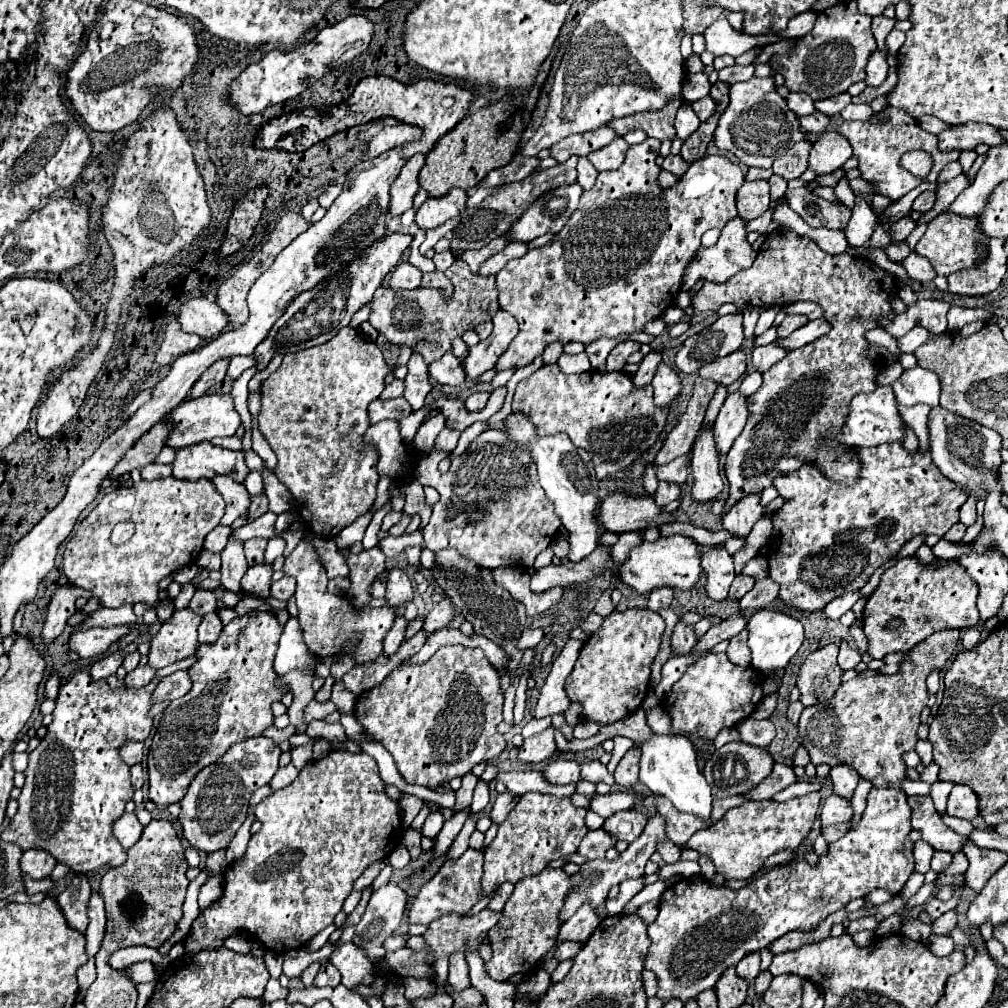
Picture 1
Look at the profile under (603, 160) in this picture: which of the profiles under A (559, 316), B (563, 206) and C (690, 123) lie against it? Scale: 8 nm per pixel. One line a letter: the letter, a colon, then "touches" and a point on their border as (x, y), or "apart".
A: touches (621, 165)
B: apart
C: apart

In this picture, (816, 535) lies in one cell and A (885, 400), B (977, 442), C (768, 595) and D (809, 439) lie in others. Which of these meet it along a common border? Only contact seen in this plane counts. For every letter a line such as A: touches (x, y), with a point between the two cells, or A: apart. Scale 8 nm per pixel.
A: touches (880, 444)
B: touches (946, 476)
C: touches (777, 584)
D: touches (823, 473)

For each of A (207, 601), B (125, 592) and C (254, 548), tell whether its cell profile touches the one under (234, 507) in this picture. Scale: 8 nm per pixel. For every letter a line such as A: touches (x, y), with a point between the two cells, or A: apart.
A: apart
B: touches (222, 497)
C: apart

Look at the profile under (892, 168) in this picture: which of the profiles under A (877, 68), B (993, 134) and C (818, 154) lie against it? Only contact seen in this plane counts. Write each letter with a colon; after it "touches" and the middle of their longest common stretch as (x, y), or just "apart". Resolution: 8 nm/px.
A: apart
B: touches (945, 151)
C: touches (846, 139)

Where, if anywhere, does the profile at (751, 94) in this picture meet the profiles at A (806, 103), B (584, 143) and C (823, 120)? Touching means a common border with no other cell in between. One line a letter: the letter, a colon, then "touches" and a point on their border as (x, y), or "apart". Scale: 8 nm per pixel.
A: touches (790, 108)
B: apart
C: touches (801, 127)

